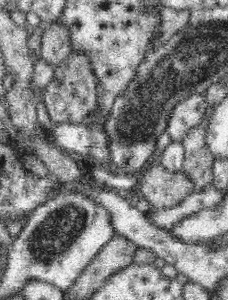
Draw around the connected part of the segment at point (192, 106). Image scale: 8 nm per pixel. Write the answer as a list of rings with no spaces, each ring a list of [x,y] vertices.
[[[190,93],[172,107],[166,123],[166,131],[172,141],[181,142],[190,128],[203,122],[207,108],[205,101],[204,93]]]

